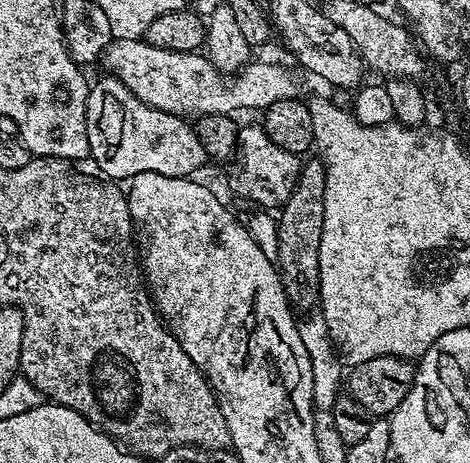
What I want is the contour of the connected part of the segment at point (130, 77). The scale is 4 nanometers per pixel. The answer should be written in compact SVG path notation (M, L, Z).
M140 38L135 40L115 40L103 55L103 63L110 75L127 86L143 102L151 108L161 109L167 114L180 116L200 116L203 114L236 115L236 110L257 110L264 112L271 104L279 100L298 97L297 82L293 74L285 66L277 62L250 61L248 66L240 67L234 78L225 79L220 69L204 53L171 52L163 48L155 48L155 44L147 44Z

